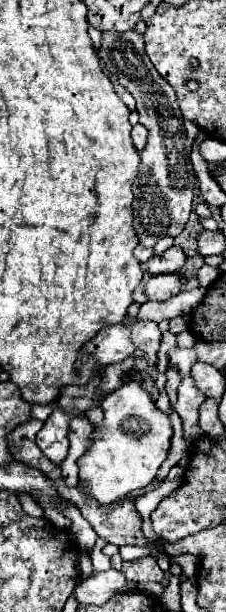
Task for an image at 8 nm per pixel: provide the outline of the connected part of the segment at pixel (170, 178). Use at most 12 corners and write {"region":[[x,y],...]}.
{"region":[[104,33],[98,57],[150,131],[134,187],[144,247],[190,217],[198,127],[144,53],[140,33]]}

